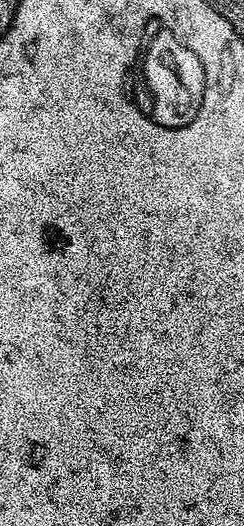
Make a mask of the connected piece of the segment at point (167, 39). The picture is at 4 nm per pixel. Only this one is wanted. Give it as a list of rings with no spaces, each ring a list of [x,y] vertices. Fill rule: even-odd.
[[[164,29],[150,41],[147,51],[143,53],[147,61],[147,84],[156,97],[151,117],[160,127],[179,128],[193,120],[197,115],[198,105],[201,103],[202,91],[205,88],[203,65],[194,51],[187,47]],[[165,61],[175,73],[176,81],[165,81]]]

